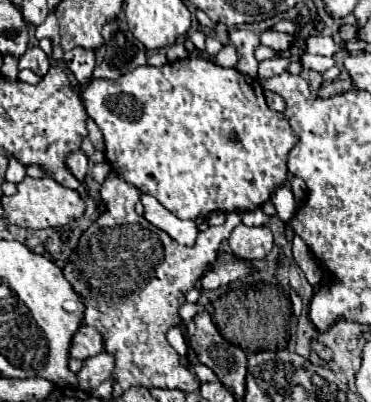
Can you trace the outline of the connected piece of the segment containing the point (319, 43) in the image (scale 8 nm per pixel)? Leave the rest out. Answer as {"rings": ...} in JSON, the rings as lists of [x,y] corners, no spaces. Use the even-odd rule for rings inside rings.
{"rings":[[[311,35],[305,39],[305,51],[315,55],[335,55],[339,51],[337,44],[333,43],[333,37],[327,35]]]}

